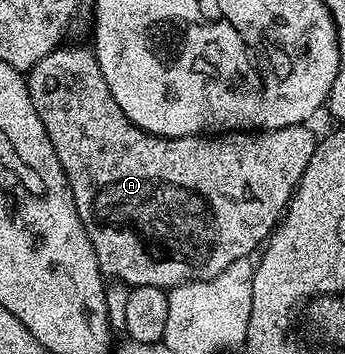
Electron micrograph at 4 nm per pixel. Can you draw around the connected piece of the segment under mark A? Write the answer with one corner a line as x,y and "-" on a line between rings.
58,47
50,54
46,54
46,58
42,58
42,62
35,64
27,73
26,79
30,98
34,102
34,110
38,110
38,118
42,118
42,126
46,126
46,134
54,146
54,154
58,154
58,162
68,179
68,189
72,195
76,213
90,238
90,246
94,246
98,266
109,281
121,280
122,283
128,284
129,289
138,286
158,286
165,290
171,290
179,284
185,284
191,280
214,278
218,274
222,274
222,270
226,270
226,266
230,266
236,260
251,257
253,255
251,252
255,253
267,241
284,209
288,207
288,201
296,191
296,183
302,178
318,143
318,136
308,129
307,123
285,128
183,136
182,138
152,136
148,132
143,132
138,126
134,126
130,122
130,118
126,118
126,114
122,114
122,106
118,106
118,102
114,102
114,94
110,94
110,86
106,86
106,78
102,78
102,70
96,61
96,53
91,47

